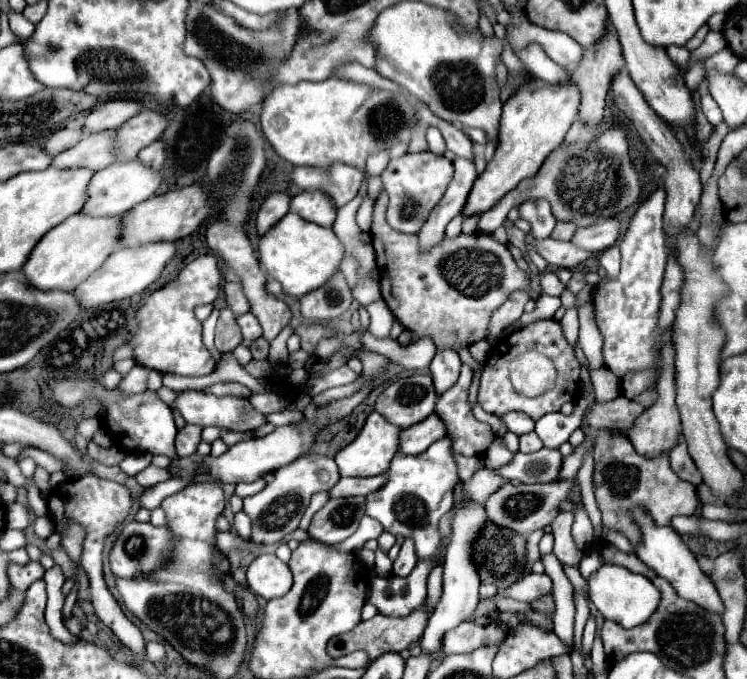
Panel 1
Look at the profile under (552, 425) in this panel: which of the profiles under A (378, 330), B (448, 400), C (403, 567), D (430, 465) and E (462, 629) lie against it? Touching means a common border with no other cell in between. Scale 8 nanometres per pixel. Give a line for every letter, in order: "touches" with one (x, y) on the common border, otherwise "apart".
A: apart
B: apart
C: apart
D: apart
E: apart

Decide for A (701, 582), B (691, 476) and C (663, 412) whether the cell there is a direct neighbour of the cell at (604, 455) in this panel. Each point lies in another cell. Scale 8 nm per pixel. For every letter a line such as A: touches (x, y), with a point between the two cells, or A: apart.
A: touches (640, 527)
B: touches (678, 475)
C: touches (635, 449)

